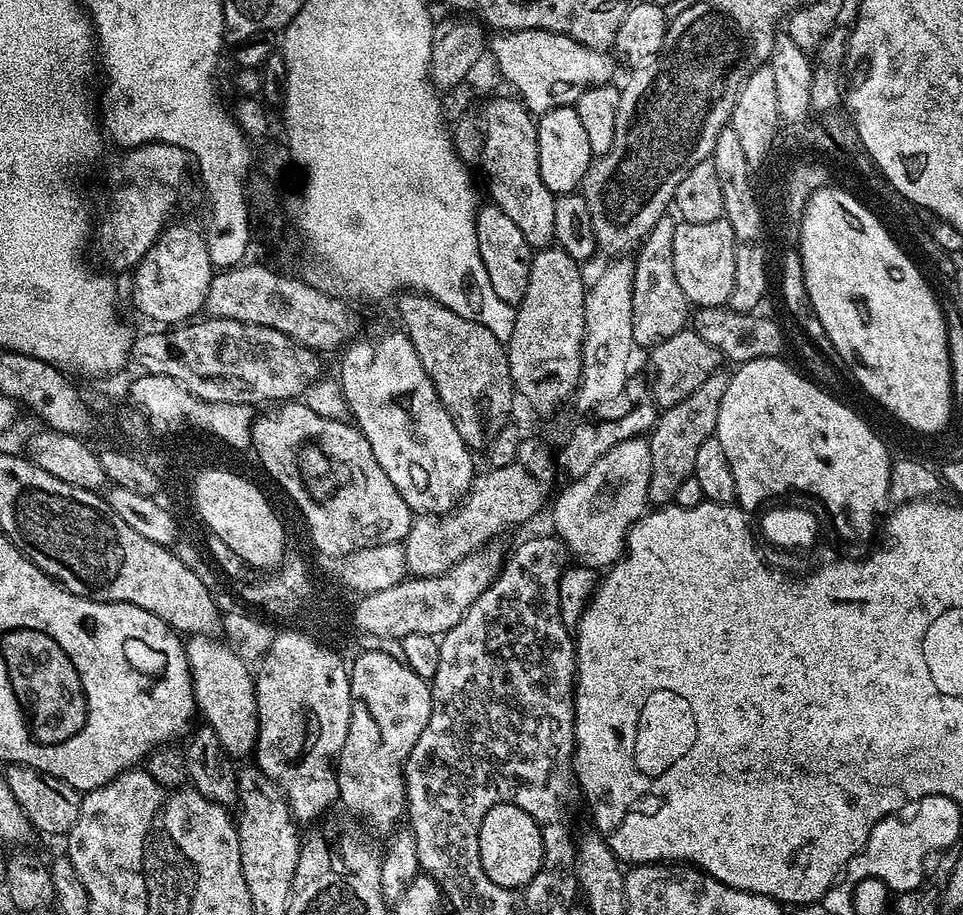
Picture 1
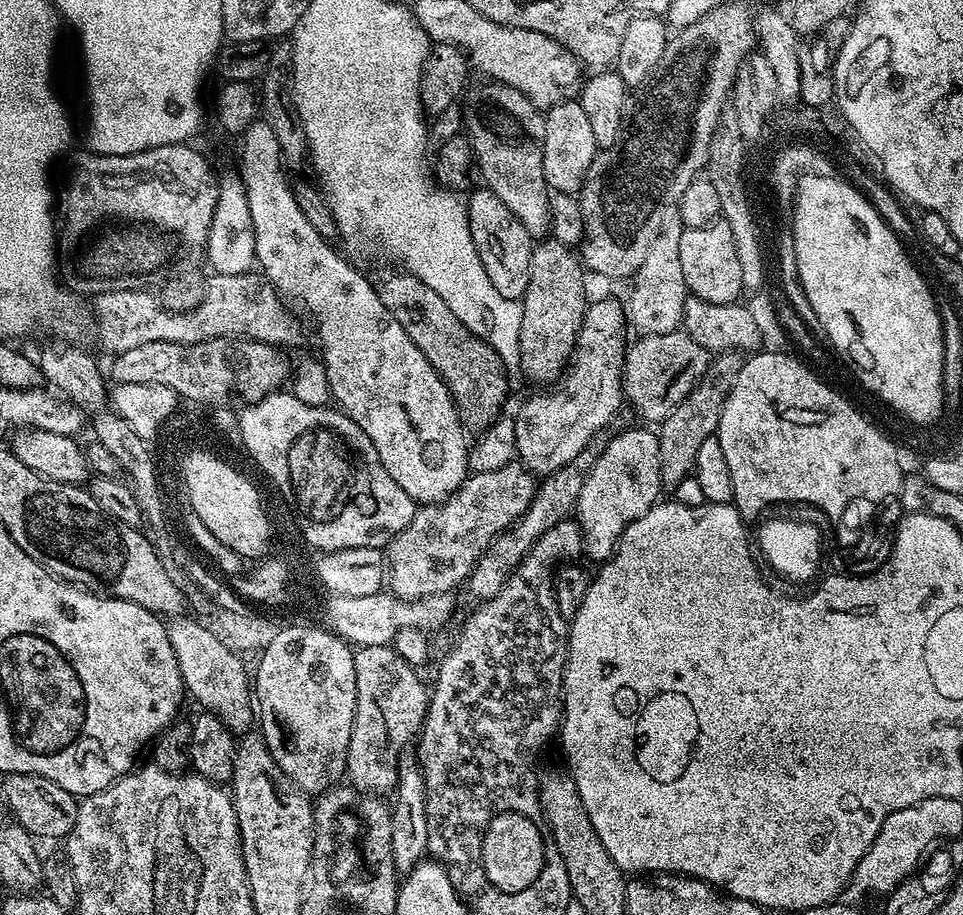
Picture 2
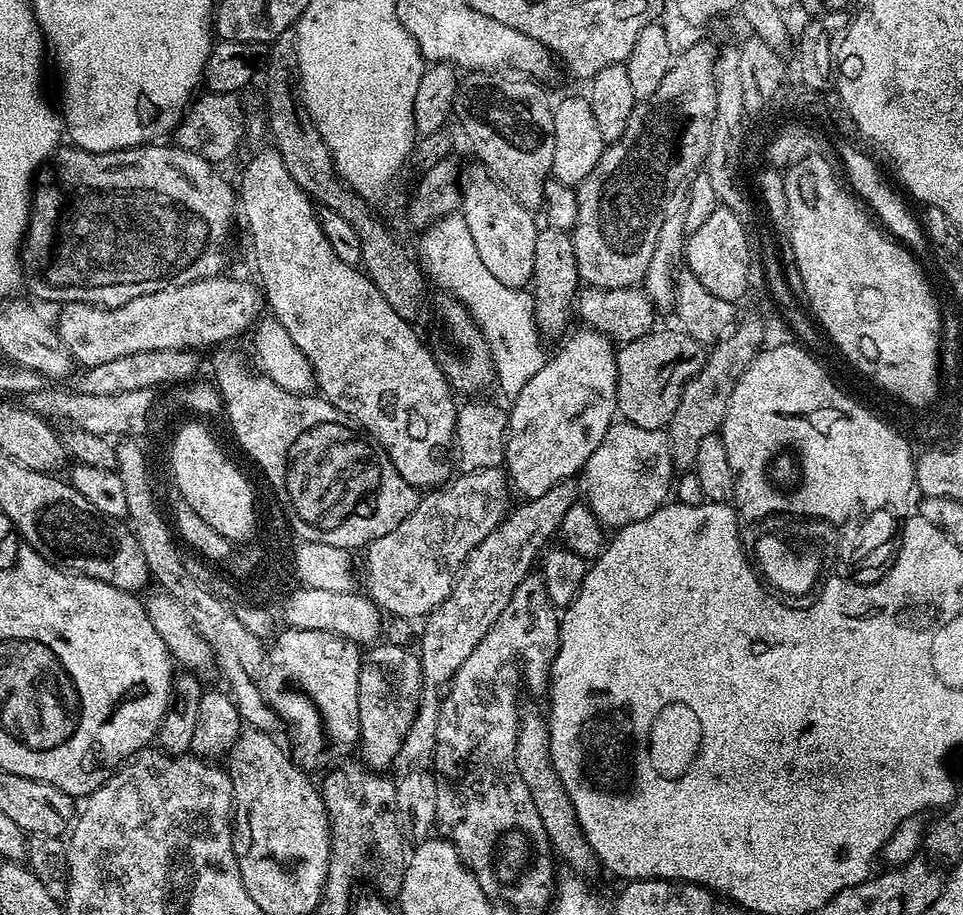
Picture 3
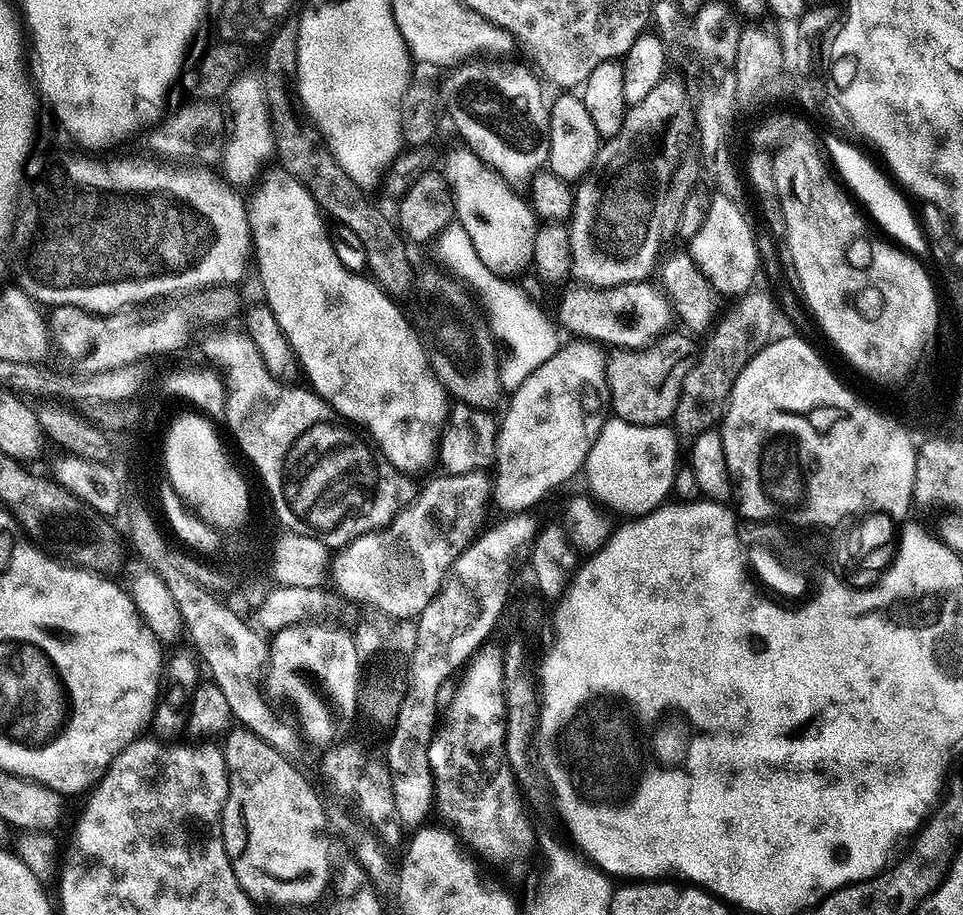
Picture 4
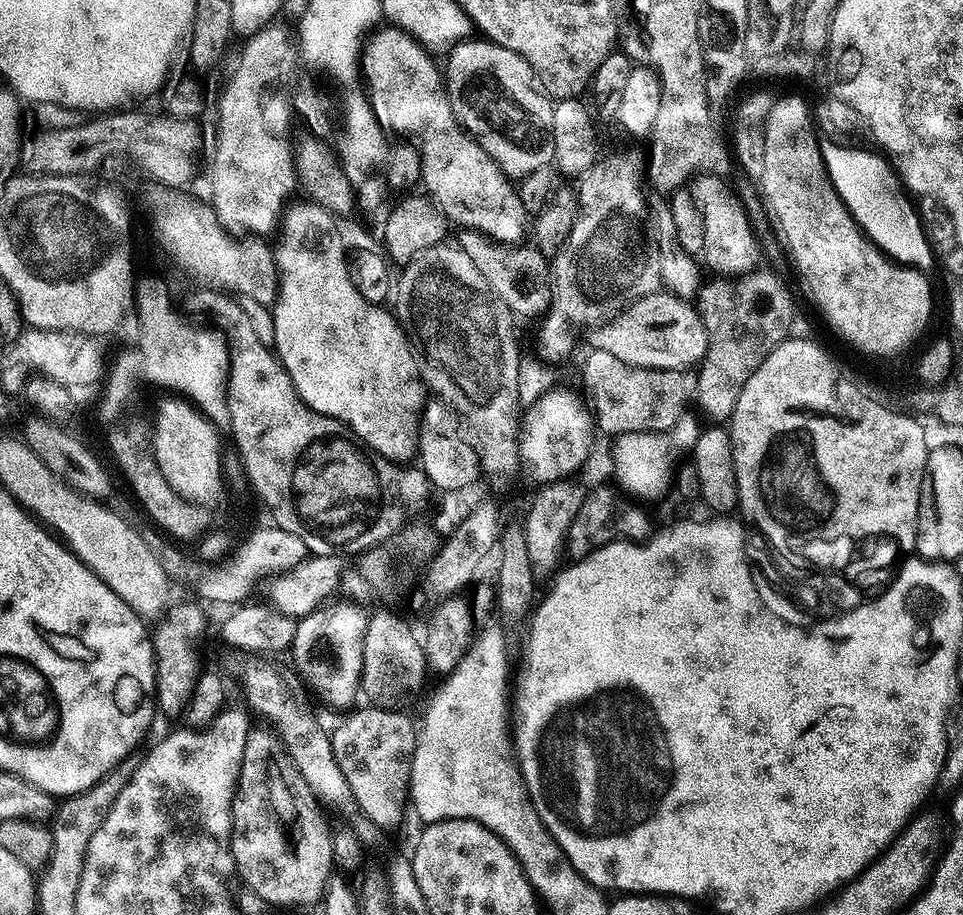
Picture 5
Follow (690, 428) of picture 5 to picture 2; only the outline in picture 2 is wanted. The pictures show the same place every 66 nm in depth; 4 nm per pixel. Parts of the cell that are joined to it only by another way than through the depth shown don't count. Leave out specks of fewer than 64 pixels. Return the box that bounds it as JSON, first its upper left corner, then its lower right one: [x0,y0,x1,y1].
[574,428,662,562]

